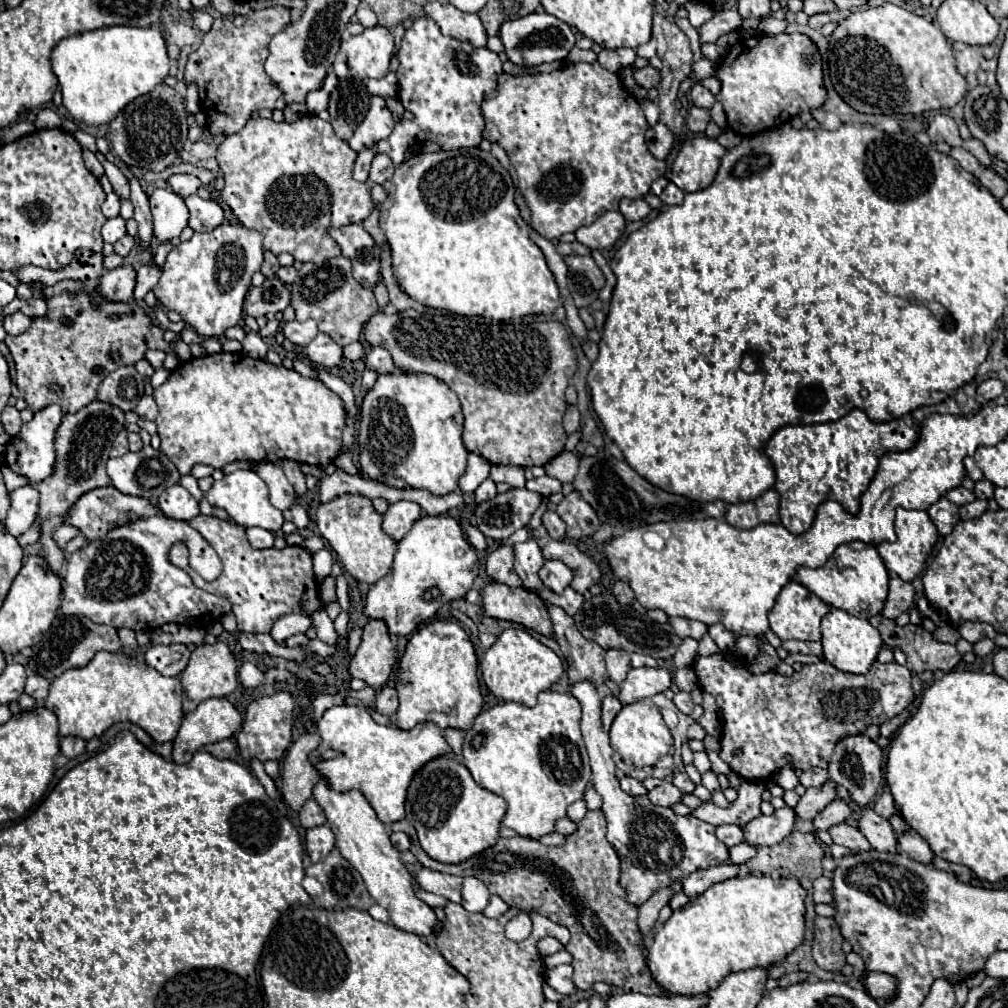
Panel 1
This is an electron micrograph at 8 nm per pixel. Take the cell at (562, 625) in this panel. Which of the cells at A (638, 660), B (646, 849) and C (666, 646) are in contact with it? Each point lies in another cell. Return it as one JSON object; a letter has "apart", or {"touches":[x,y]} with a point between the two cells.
{"A":"apart","B":{"touches":[586,679]},"C":{"touches":[586,637]}}

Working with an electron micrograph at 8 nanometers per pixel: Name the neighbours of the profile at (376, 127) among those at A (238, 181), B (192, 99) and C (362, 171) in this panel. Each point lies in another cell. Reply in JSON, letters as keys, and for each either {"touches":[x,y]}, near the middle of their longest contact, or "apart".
{"A":{"touches":[351,147]},"B":"apart","C":{"touches":[366,148]}}

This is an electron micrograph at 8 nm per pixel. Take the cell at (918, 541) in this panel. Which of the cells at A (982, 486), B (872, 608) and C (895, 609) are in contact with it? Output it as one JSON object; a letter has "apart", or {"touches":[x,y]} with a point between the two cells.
{"A":"apart","B":{"touches":[882,561]},"C":{"touches":[900,577]}}

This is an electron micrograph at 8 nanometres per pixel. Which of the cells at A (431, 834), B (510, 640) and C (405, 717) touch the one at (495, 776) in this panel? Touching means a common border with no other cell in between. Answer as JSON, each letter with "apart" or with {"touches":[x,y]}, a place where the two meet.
{"A":{"touches":[486,789]},"B":{"touches":[527,705]},"C":{"touches":[474,718]}}

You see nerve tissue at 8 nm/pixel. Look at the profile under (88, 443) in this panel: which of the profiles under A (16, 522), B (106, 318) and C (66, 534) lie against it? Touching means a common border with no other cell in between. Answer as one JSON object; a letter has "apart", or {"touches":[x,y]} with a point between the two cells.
{"A":{"touches":[38,501]},"B":{"touches":[80,409]},"C":{"touches":[56,544]}}

